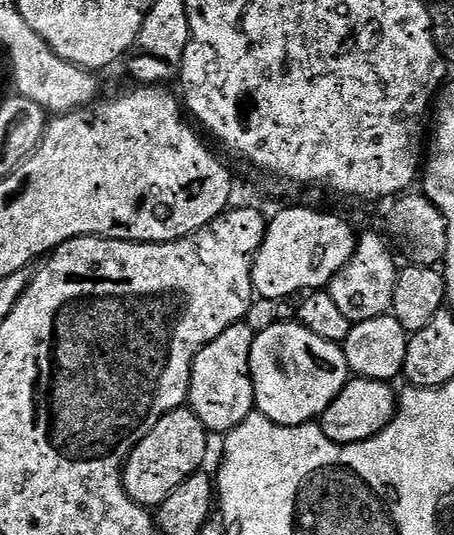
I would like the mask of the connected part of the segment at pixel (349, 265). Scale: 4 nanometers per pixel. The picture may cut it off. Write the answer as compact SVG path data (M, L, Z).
M379 231L376 232L359 233L355 248L351 249L343 266L333 273L326 285L330 298L334 298L338 310L346 314L349 322L368 320L371 316L387 313L392 303L398 264L392 261L389 241Z

